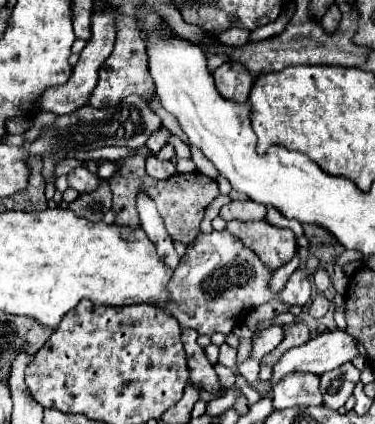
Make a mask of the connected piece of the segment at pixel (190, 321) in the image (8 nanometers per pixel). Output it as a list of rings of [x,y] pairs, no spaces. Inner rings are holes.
[[[214,230],[210,234],[200,234],[188,246],[186,256],[180,260],[178,268],[172,274],[172,280],[168,282],[168,294],[172,302],[184,304],[188,310],[174,310],[170,306],[164,310],[166,314],[174,316],[180,326],[194,328],[198,330],[198,334],[212,336],[216,332],[230,334],[234,322],[242,322],[248,312],[268,300],[282,300],[286,304],[306,306],[312,294],[312,284],[308,282],[308,274],[304,270],[294,270],[294,274],[288,278],[288,284],[278,294],[268,288],[270,276],[272,270],[266,268],[260,258],[230,232]]]

